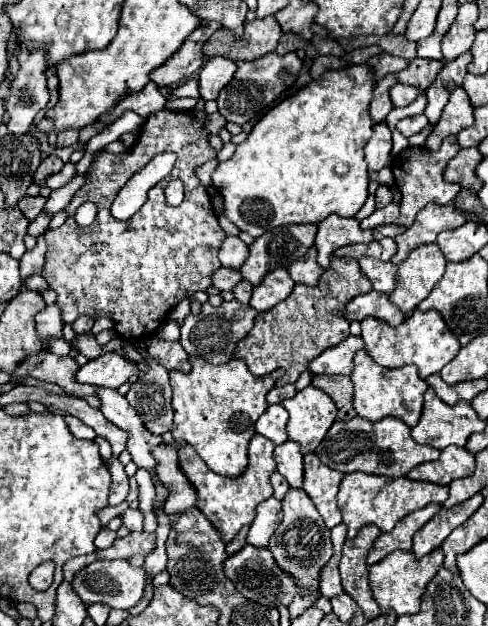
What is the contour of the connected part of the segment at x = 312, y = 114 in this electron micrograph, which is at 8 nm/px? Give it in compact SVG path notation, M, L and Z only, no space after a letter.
M370 64L346 66L342 70L324 72L322 78L308 82L290 98L276 104L258 124L248 138L236 146L230 160L220 162L212 174L214 186L224 198L224 214L240 230L252 238L286 224L320 224L330 214L352 218L368 196L368 168L364 162L364 140L372 136L370 102L376 84Z

